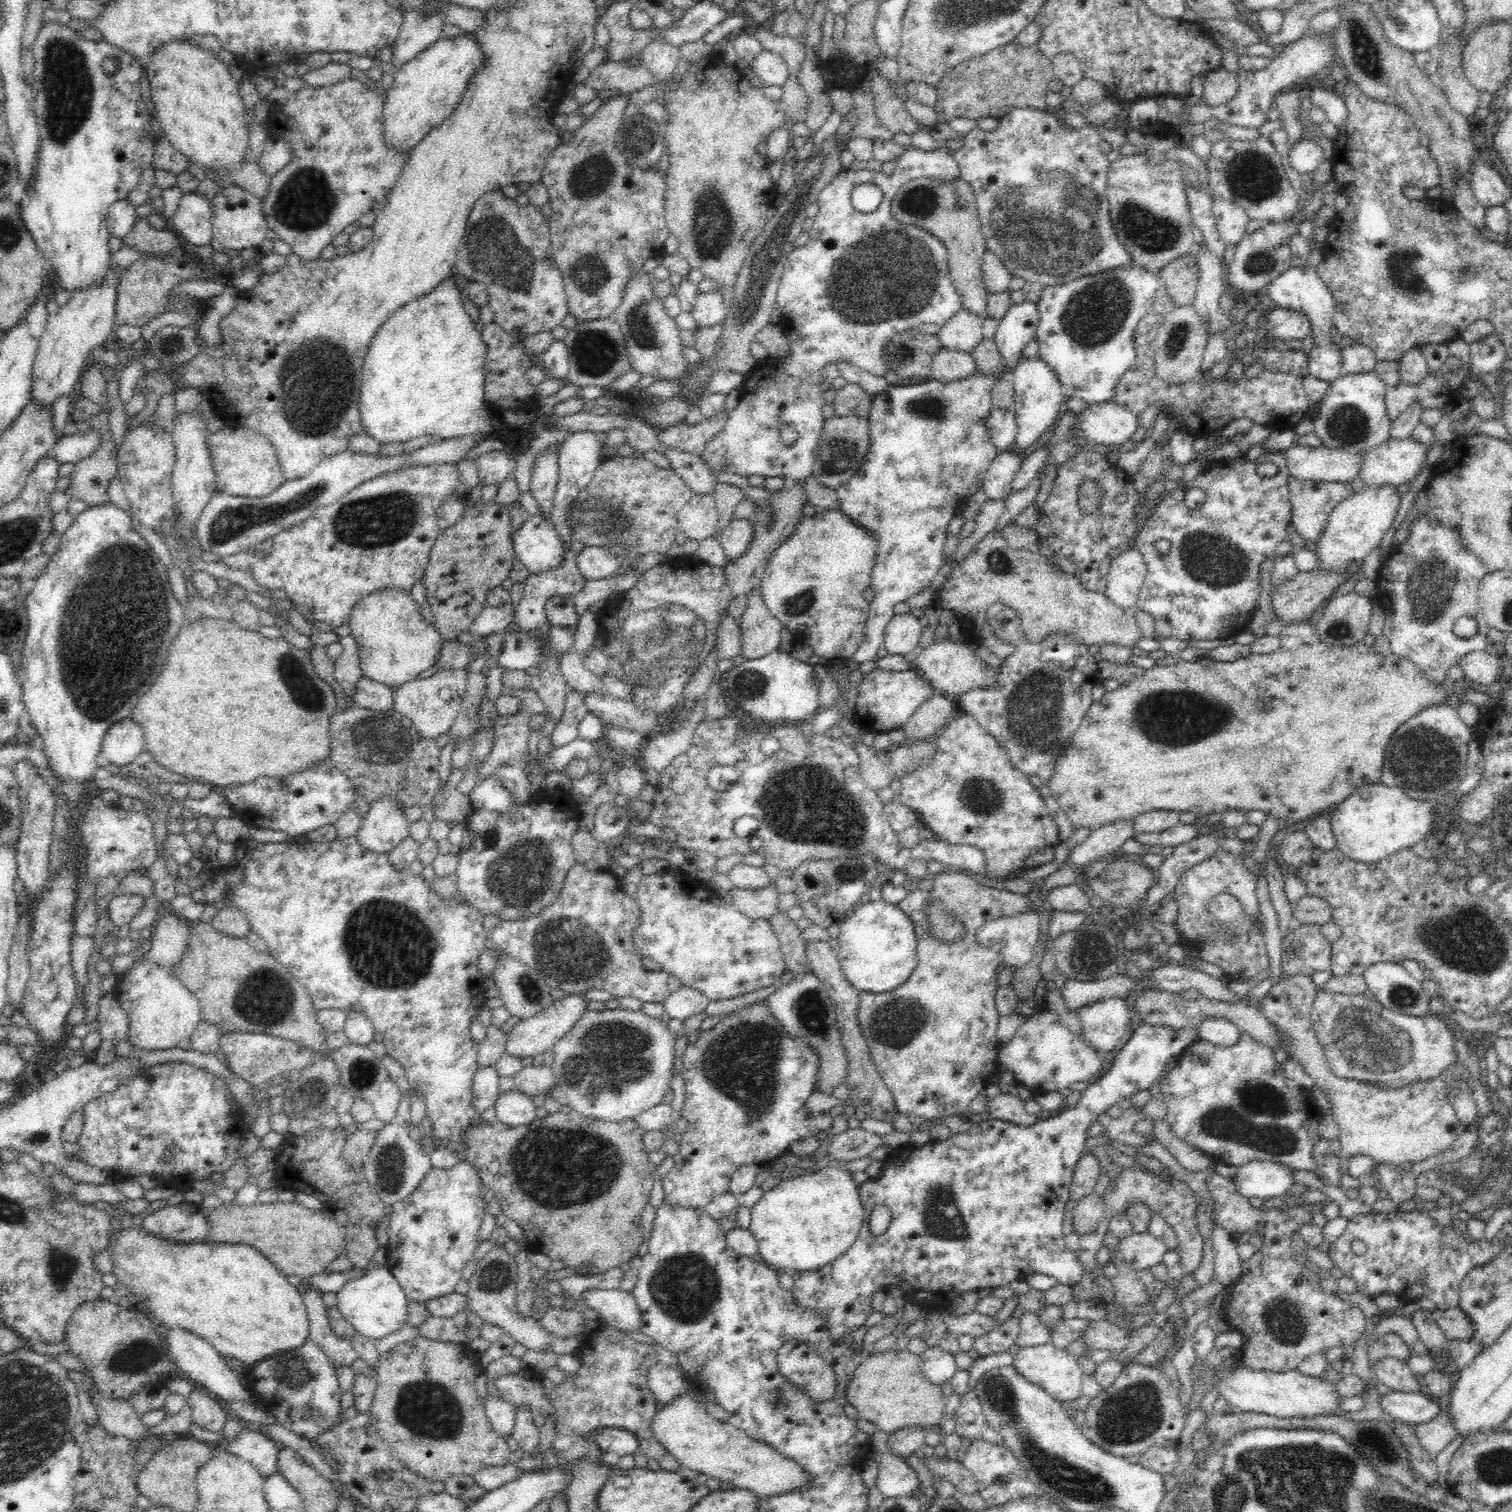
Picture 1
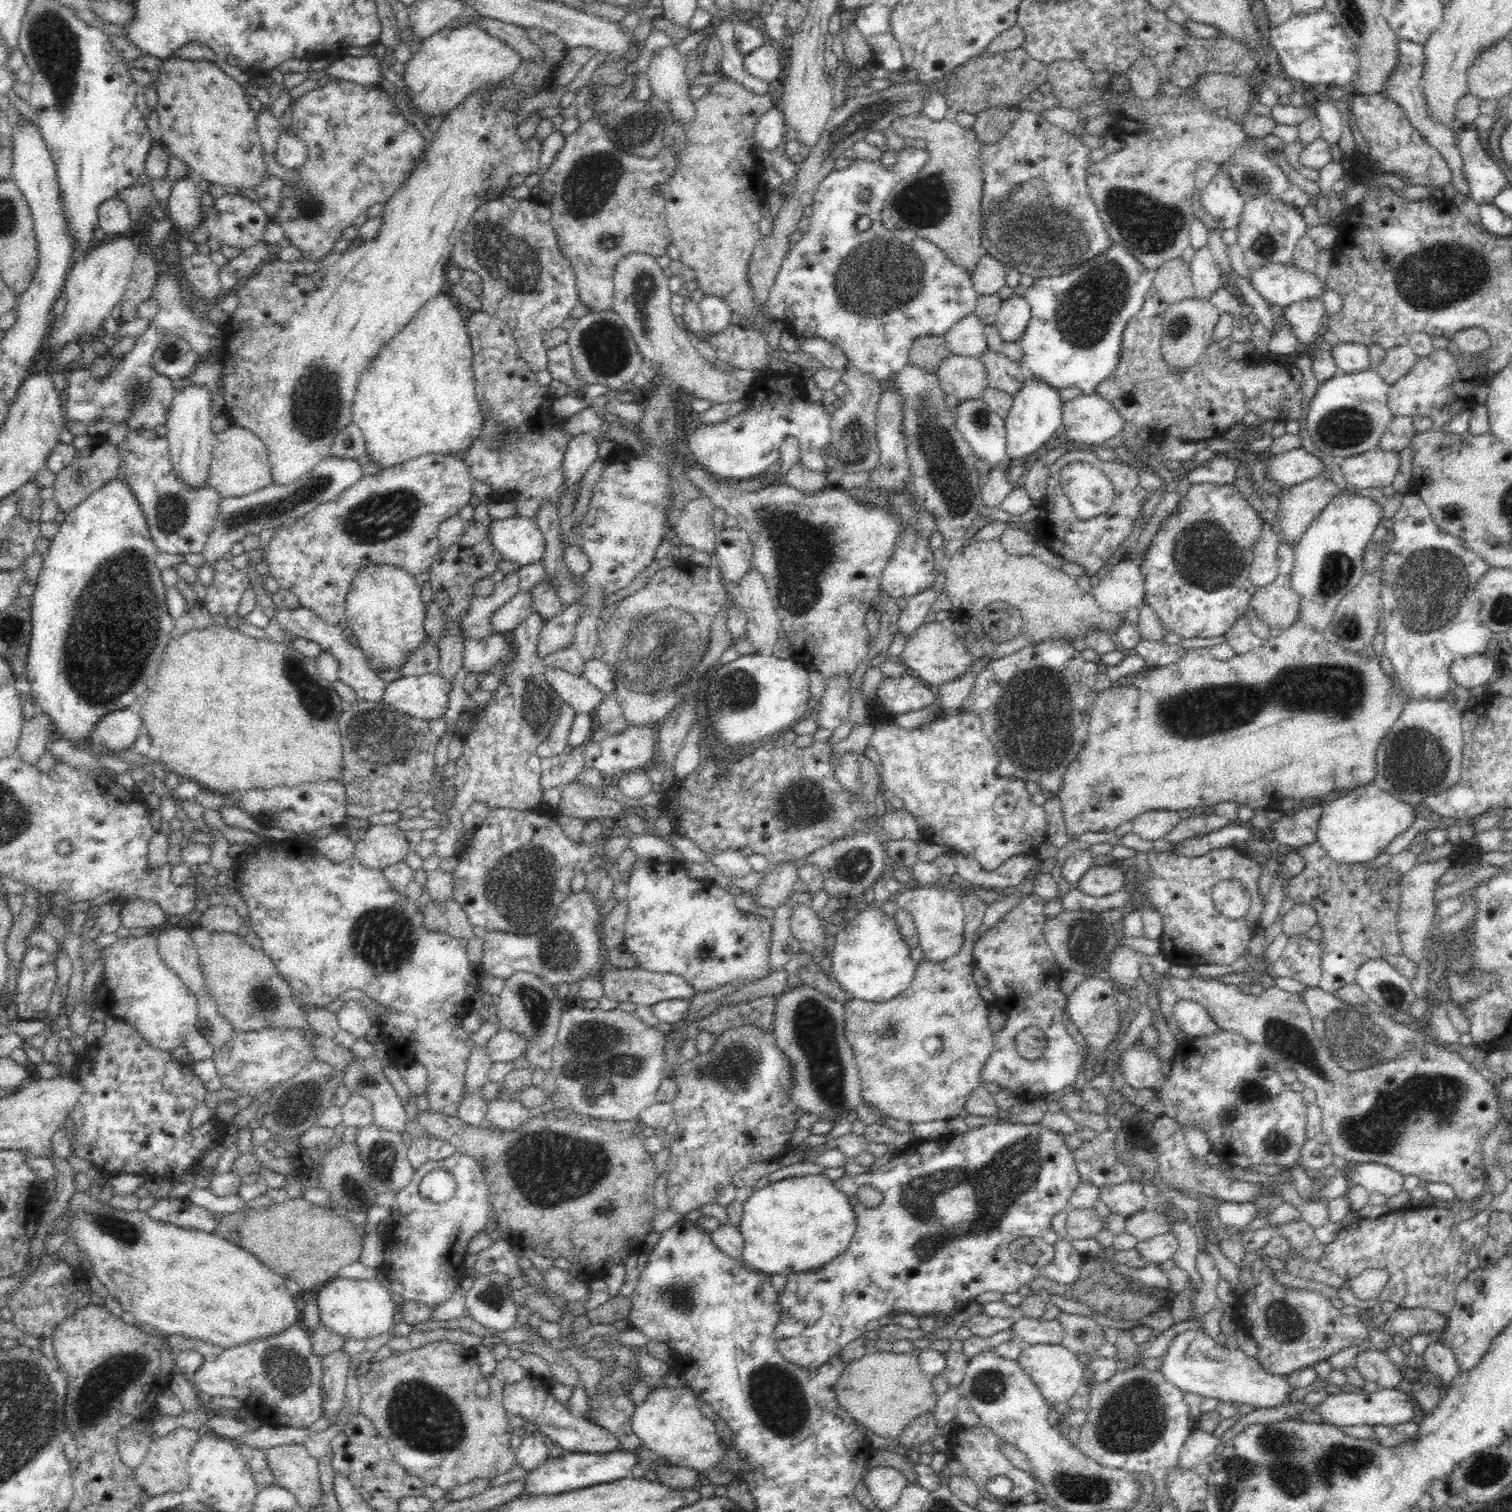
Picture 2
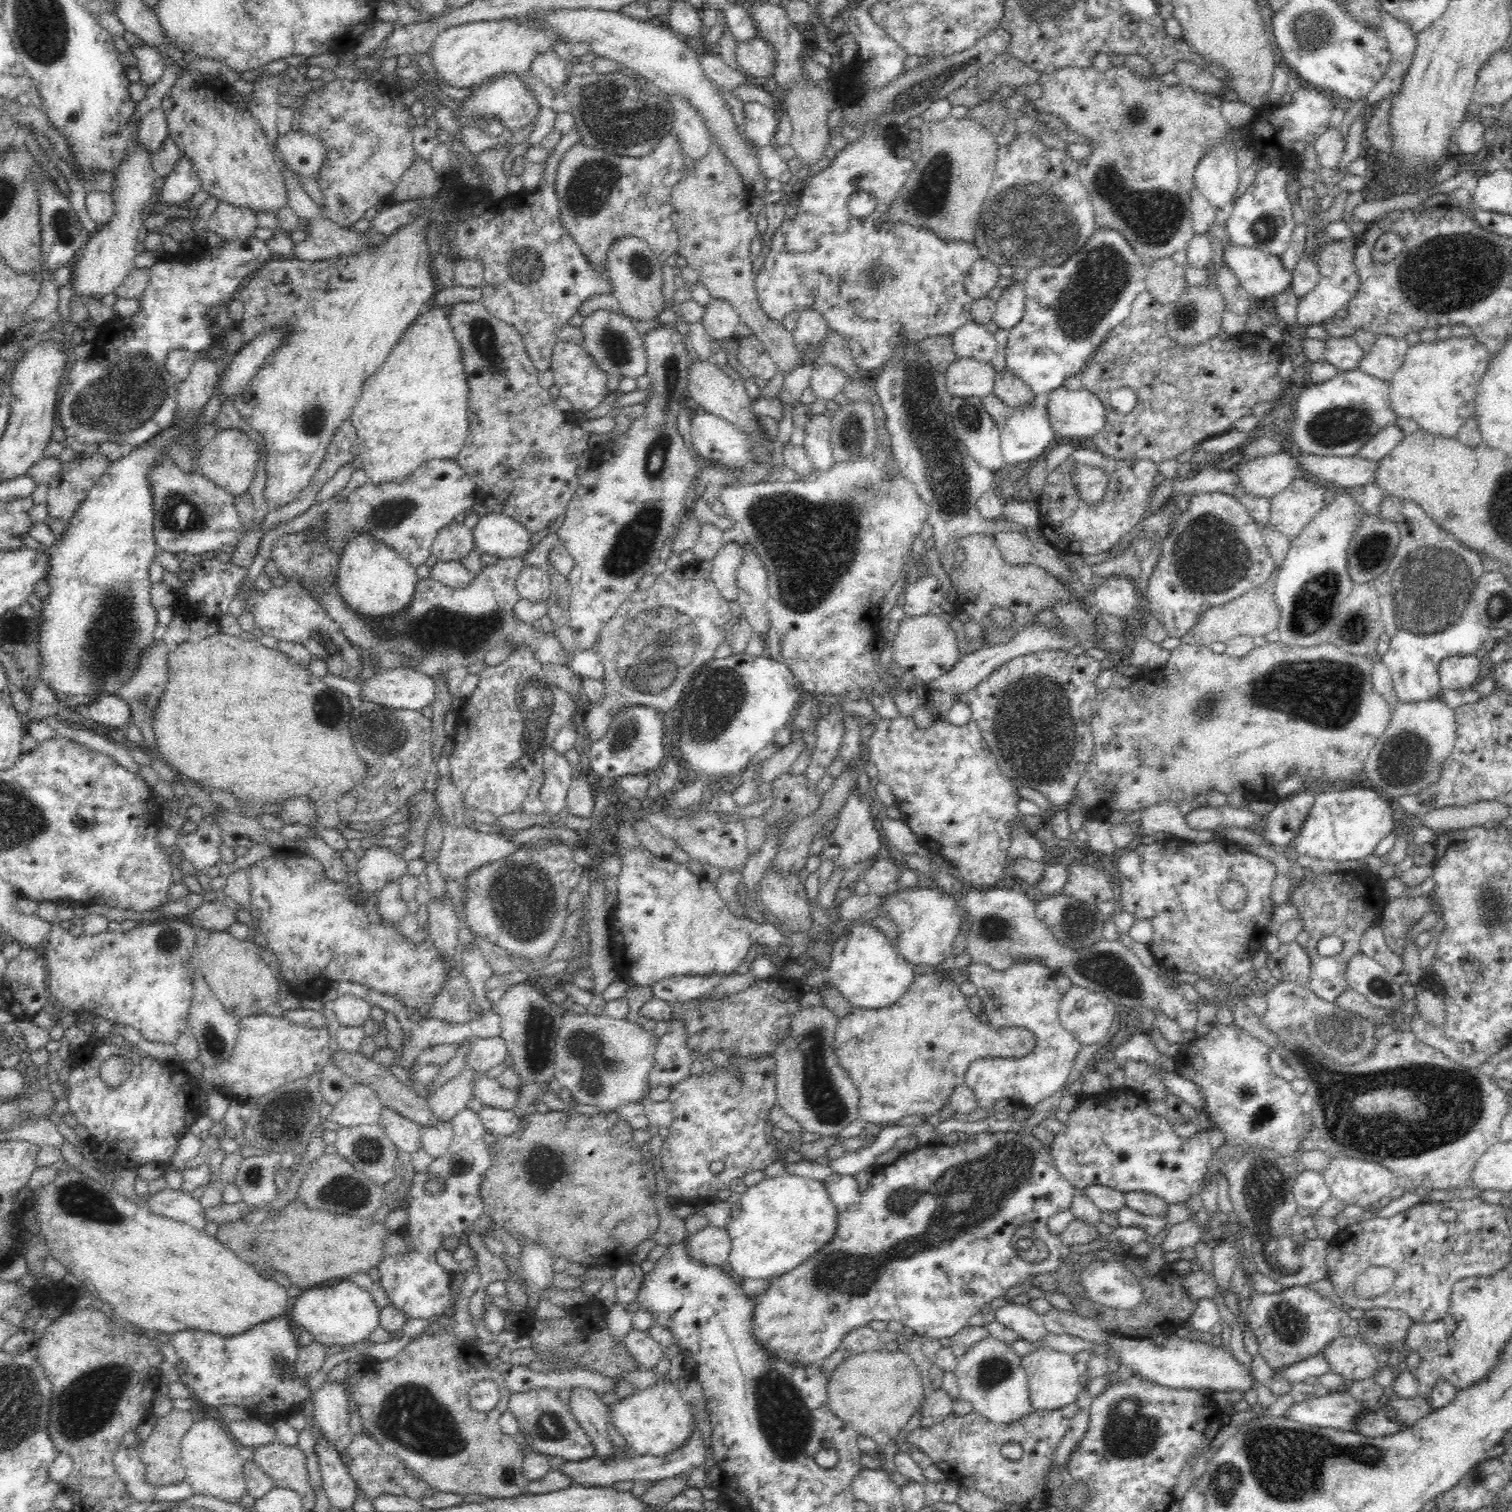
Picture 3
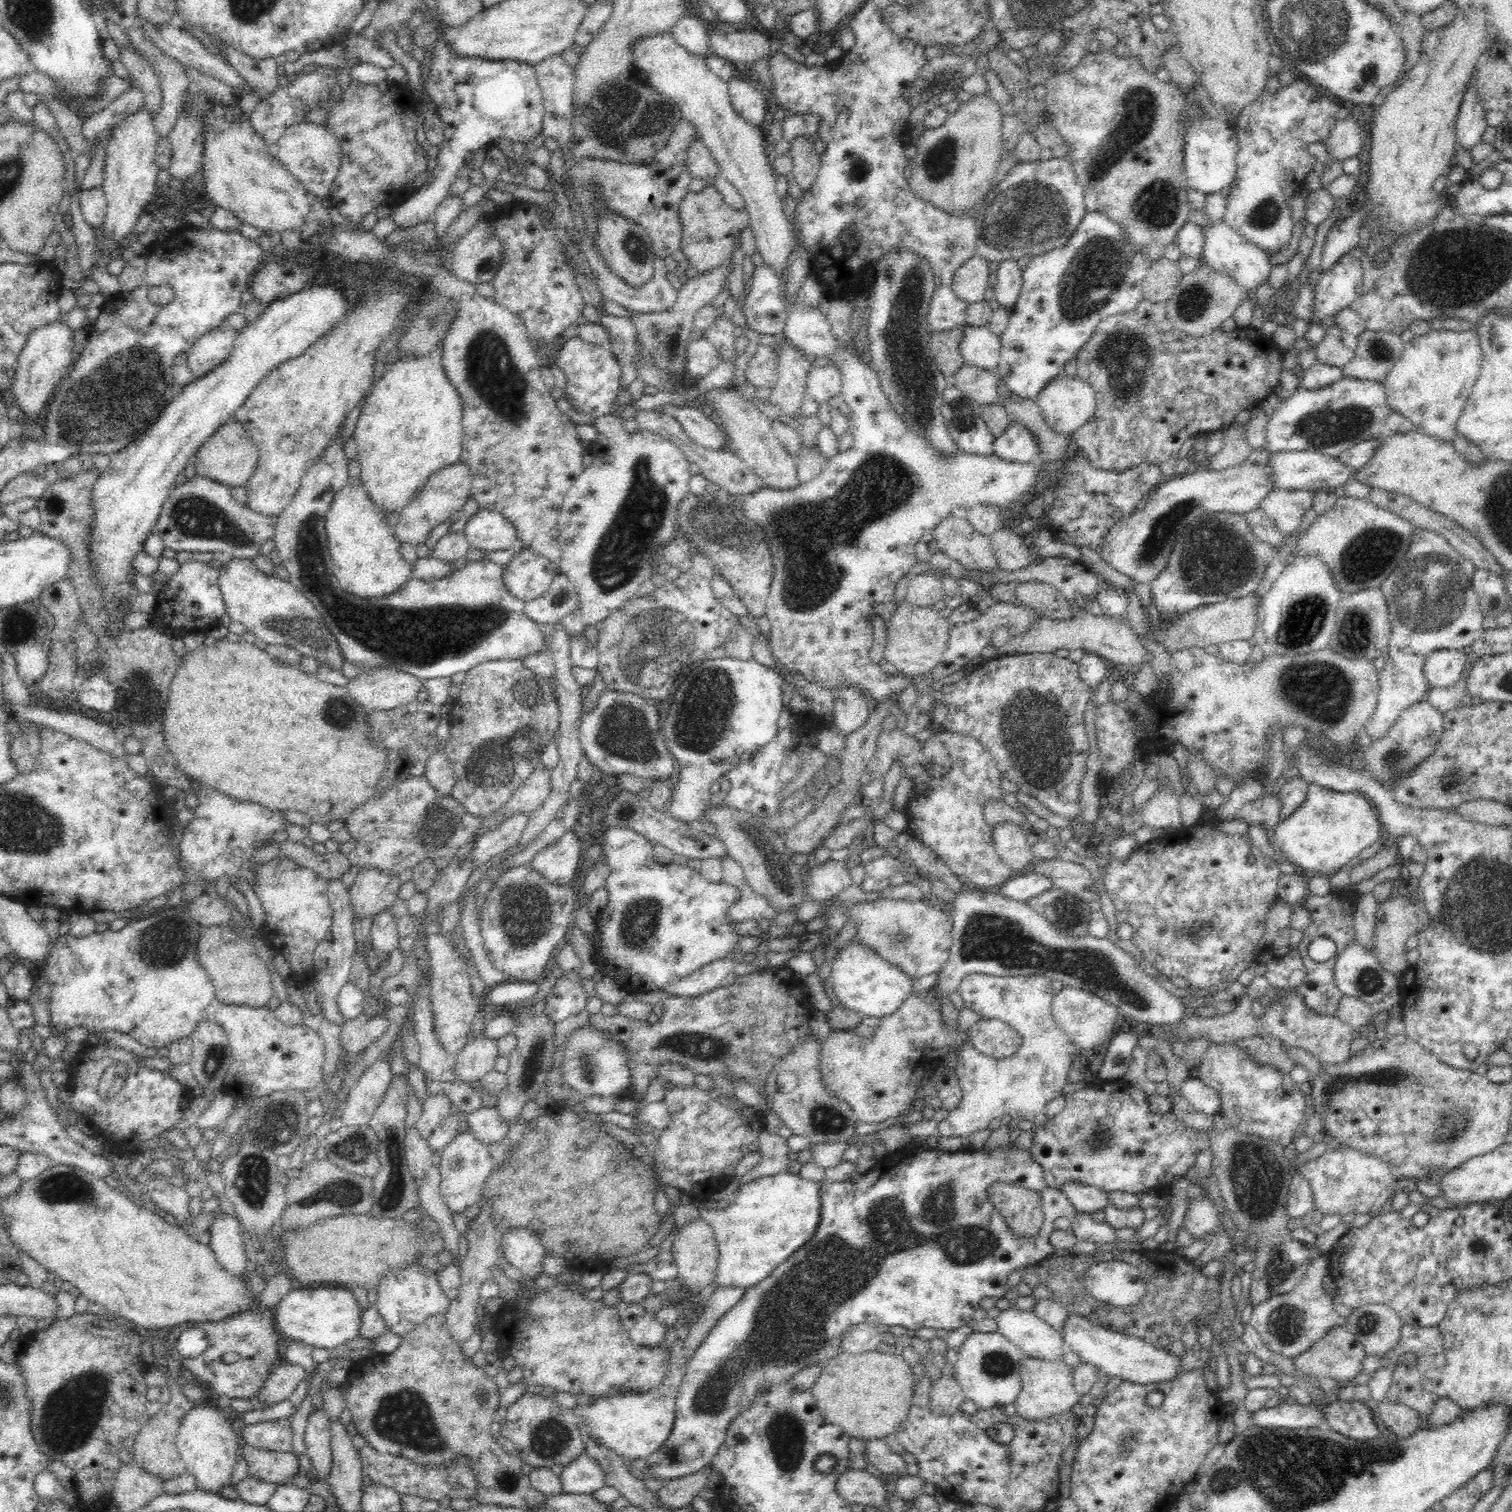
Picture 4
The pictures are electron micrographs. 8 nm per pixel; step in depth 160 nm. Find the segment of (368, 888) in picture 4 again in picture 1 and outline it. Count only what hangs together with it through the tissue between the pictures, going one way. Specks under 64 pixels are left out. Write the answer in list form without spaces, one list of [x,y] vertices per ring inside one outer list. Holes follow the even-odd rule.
[[[382,797],[370,805],[363,816],[362,826],[357,832],[356,839],[366,851],[382,854],[393,851],[408,835],[410,824],[404,817],[404,807],[392,797]]]

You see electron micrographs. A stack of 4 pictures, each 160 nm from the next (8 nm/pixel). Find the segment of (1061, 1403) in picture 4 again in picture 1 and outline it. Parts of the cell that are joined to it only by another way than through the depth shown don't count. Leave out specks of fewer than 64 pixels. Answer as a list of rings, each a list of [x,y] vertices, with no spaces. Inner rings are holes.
[[[1052,1342],[1020,1348],[1018,1354],[1013,1356],[1013,1366],[1022,1377],[1029,1382],[1040,1386],[1051,1398],[1056,1401],[1067,1401],[1081,1396],[1083,1371],[1080,1370],[1078,1360],[1068,1350],[1056,1348]]]

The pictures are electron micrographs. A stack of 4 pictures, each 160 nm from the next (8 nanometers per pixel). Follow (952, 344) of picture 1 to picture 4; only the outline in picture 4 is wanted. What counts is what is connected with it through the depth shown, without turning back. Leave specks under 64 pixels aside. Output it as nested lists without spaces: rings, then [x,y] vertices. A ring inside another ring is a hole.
[[[965,324],[960,350],[964,364],[992,371],[996,370],[1001,355],[1001,340],[990,331],[988,324],[984,326]]]

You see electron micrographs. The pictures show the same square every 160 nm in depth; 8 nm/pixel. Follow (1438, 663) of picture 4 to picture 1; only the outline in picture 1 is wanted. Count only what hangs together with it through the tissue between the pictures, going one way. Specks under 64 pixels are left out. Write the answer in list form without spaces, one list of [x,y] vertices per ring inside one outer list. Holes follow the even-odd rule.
[[[1486,651],[1469,652],[1459,658],[1458,665],[1464,671],[1464,679],[1478,686],[1488,686],[1500,679],[1507,666],[1497,655]]]

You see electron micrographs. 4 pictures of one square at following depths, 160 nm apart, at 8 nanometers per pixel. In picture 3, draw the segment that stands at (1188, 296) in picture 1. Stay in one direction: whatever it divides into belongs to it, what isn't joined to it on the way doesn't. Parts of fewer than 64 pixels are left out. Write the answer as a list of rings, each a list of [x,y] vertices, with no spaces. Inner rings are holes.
[[[1177,250],[1171,257],[1159,258],[1148,269],[1145,290],[1158,303],[1168,306],[1189,286],[1184,265],[1188,263],[1186,250]]]

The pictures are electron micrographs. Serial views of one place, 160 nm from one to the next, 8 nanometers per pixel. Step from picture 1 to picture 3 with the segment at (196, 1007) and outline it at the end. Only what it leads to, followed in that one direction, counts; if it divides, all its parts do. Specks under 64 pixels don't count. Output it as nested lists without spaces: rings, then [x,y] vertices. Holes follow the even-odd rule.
[[[164,917],[161,920],[153,922],[140,922],[129,932],[105,931],[96,935],[80,935],[72,936],[67,930],[63,930],[58,921],[51,924],[51,932],[49,933],[48,946],[46,946],[46,971],[48,978],[47,992],[56,1004],[65,1007],[66,1010],[73,1014],[89,1012],[96,1015],[96,1018],[102,1017],[113,1023],[114,1025],[124,1025],[138,1030],[140,1036],[150,1042],[172,1043],[176,1044],[180,1036],[189,1031],[188,1018],[190,1016],[190,1008],[192,1004],[192,978],[190,978],[189,964],[193,959],[193,952],[196,946],[196,938],[199,929],[194,927],[186,918],[182,917]]]

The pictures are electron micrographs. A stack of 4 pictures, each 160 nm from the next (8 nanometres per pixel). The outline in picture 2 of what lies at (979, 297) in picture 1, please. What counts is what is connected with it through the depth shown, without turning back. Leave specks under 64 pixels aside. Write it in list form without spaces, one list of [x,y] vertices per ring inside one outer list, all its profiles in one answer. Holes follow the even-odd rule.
[[[922,114],[898,117],[892,121],[890,132],[903,139],[922,139],[928,153],[926,164],[903,178],[892,190],[884,204],[880,220],[889,229],[908,229],[933,242],[948,258],[969,273],[978,259],[986,254],[981,245],[981,202],[984,194],[984,173],[980,151],[986,146],[971,128],[964,128],[949,116],[941,121],[930,120]]]

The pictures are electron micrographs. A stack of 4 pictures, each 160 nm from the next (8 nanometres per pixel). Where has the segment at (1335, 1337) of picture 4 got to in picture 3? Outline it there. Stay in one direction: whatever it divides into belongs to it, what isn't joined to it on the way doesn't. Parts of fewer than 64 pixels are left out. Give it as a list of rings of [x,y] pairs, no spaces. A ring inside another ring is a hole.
[[[1336,1336],[1321,1351],[1330,1372],[1352,1382],[1372,1377],[1379,1368],[1375,1350],[1364,1340],[1352,1336]]]

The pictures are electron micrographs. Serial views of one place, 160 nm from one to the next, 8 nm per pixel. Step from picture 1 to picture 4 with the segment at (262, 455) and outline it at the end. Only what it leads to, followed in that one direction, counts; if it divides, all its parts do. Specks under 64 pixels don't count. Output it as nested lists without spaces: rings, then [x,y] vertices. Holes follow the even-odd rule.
[[[232,417],[222,424],[216,433],[212,434],[212,437],[208,438],[208,441],[199,448],[191,464],[195,467],[196,476],[233,487],[246,484],[250,476],[255,473],[258,458],[258,450],[256,445],[252,443],[248,430]]]

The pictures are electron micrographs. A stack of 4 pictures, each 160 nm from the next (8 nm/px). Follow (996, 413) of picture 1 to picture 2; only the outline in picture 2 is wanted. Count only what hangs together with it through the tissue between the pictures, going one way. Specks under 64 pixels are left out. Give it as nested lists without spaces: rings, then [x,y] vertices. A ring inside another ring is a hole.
[[[980,397],[958,402],[956,410],[955,418],[958,431],[971,447],[978,460],[986,462],[991,468],[1005,464],[1008,461],[1005,454],[1007,444],[1005,420],[998,414],[991,412]]]

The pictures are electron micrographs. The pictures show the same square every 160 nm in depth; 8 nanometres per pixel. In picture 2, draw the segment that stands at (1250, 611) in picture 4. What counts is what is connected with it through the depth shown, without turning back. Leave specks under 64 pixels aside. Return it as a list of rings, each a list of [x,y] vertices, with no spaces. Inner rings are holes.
[[[1278,574],[1270,584],[1255,587],[1246,612],[1254,611],[1268,628],[1286,630],[1296,620],[1300,595],[1290,587],[1290,575]]]

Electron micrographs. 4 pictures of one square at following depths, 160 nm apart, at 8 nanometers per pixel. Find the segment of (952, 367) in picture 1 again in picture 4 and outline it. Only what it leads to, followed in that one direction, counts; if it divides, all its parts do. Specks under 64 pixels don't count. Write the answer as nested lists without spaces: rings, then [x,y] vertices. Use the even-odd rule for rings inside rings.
[[[964,364],[952,376],[950,383],[956,386],[958,391],[964,392],[967,398],[972,398],[980,405],[999,402],[999,377],[996,370],[991,371]]]

